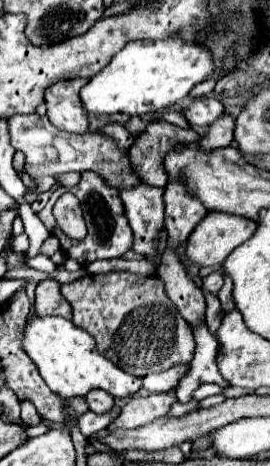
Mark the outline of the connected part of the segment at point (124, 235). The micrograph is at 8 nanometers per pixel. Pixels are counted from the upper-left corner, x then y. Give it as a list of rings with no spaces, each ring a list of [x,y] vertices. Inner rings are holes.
[[[83,172],[83,174],[81,174],[81,182],[79,182],[77,186],[73,186],[73,188],[65,188],[65,186],[57,188],[57,190],[51,194],[47,206],[45,206],[37,216],[39,216],[41,222],[47,226],[47,230],[61,240],[61,248],[65,250],[65,254],[67,254],[69,258],[75,258],[81,266],[87,266],[89,262],[99,260],[99,258],[119,258],[119,256],[123,256],[123,254],[131,248],[131,244],[133,244],[133,234],[131,234],[129,224],[127,224],[127,218],[125,218],[125,212],[123,212],[123,204],[119,202],[119,192],[117,192],[115,188],[111,188],[111,186],[105,182],[105,178],[103,178],[101,174],[97,174],[97,172]],[[63,192],[73,192],[73,194],[79,198],[79,202],[81,202],[83,216],[85,216],[87,230],[89,230],[83,240],[71,240],[71,238],[63,236],[61,230],[59,230],[59,226],[57,226],[57,222],[55,222],[55,218],[53,218],[53,214],[51,214],[51,208],[53,208],[55,200],[57,200]]]

